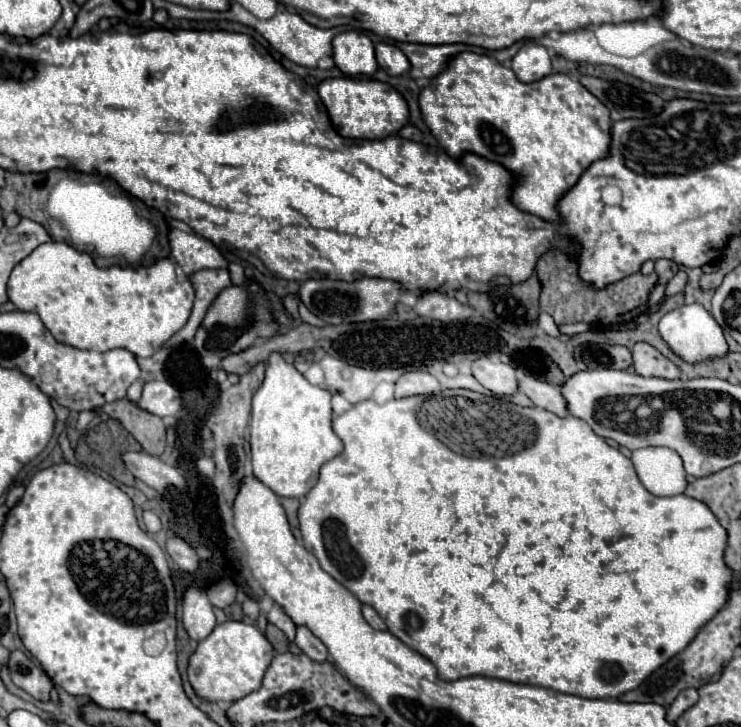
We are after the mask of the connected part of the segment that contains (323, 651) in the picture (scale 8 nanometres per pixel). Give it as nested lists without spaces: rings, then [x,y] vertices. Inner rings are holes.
[[[305,625],[297,627],[297,635],[295,635],[295,645],[311,659],[315,661],[325,661],[327,659],[327,647],[323,645],[321,639],[317,639]]]

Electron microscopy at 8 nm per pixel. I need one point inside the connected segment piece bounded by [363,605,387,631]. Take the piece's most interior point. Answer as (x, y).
(369, 613)

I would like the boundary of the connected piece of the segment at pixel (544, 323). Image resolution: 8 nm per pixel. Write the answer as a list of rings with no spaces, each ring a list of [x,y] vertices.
[[[545,311],[539,313],[537,325],[539,325],[547,335],[551,335],[551,337],[557,337],[557,335],[559,335],[559,329],[557,329],[557,325],[553,323],[553,317],[549,317],[549,313],[545,313]]]

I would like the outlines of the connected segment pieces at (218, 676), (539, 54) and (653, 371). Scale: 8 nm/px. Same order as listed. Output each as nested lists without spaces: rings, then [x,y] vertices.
[[[225,621],[217,625],[189,659],[189,681],[199,697],[207,701],[239,701],[257,691],[265,671],[273,661],[273,645],[259,627],[245,621]]]
[[[527,41],[513,57],[511,69],[521,83],[533,83],[551,73],[551,57],[543,45]]]
[[[635,345],[633,353],[633,367],[643,377],[663,377],[663,379],[679,379],[679,367],[663,357],[651,345]]]

